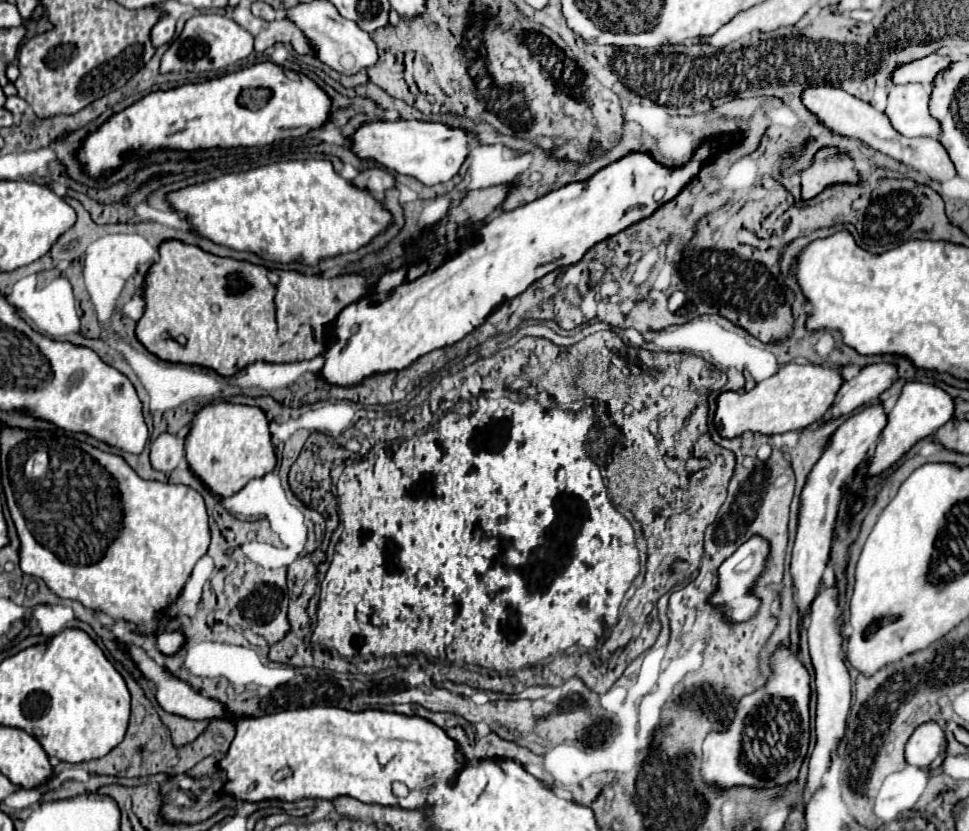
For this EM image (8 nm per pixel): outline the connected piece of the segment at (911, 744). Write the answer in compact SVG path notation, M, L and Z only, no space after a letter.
M929 721L919 725L915 733L909 737L905 759L909 765L925 769L933 763L933 759L939 759L945 753L945 747L947 741L943 729L937 723Z

